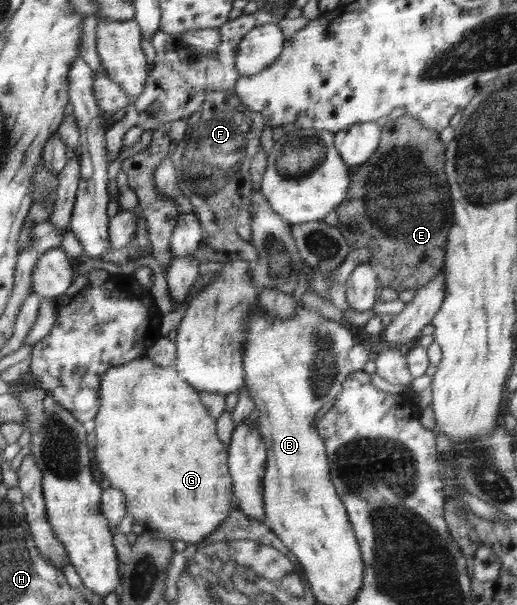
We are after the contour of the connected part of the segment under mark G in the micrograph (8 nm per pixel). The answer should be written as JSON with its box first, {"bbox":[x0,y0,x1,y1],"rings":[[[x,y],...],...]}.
{"bbox":[93,357,237,544],"rings":[[[146,357],[134,359],[125,365],[108,368],[106,375],[102,376],[102,382],[100,382],[100,401],[100,409],[93,419],[96,435],[94,455],[98,463],[98,469],[110,481],[110,485],[123,492],[127,513],[130,513],[133,519],[142,524],[144,532],[152,534],[154,537],[172,541],[184,540],[187,544],[203,543],[226,520],[230,507],[237,507],[237,504],[233,501],[232,479],[228,475],[230,473],[228,471],[228,449],[218,439],[216,435],[216,419],[210,417],[210,413],[204,409],[200,394],[179,375],[176,368],[172,366],[167,368],[160,367]]]}

